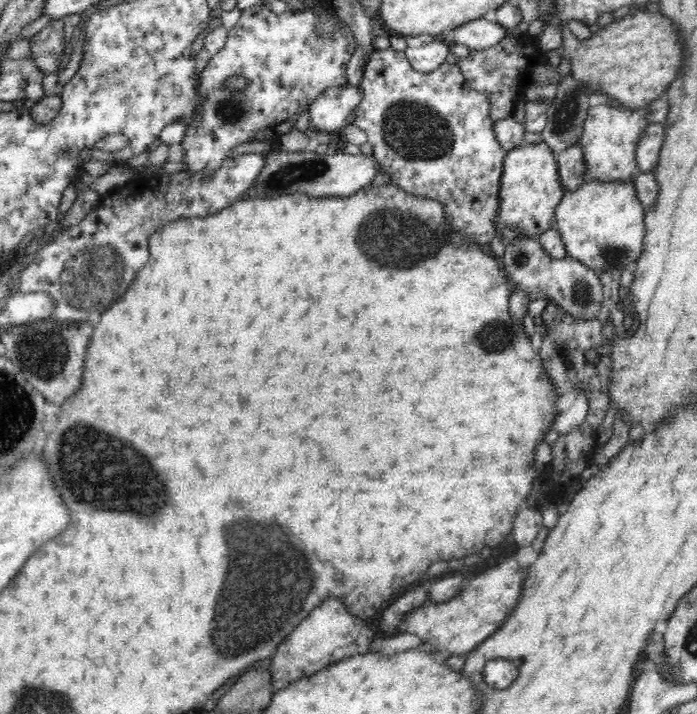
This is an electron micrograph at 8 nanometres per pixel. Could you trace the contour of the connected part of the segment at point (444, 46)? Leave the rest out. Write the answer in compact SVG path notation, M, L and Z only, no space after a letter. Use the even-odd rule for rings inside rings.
M445 37L439 38L418 47L406 47L404 52L413 70L430 73L446 62L449 41Z

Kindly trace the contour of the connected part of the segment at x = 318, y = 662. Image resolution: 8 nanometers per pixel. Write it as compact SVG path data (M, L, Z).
M326 600L274 650L270 658L270 666L266 670L270 673L268 679L272 684L278 680L292 682L292 680L298 680L300 676L310 676L316 670L330 666L332 662L341 658L366 654L374 641L374 636L374 631L366 626L366 621L353 616L342 602Z

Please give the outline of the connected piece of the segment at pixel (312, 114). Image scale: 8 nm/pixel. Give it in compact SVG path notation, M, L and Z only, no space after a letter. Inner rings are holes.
M330 87L316 97L308 108L309 125L321 132L339 132L348 114L360 102L358 87Z

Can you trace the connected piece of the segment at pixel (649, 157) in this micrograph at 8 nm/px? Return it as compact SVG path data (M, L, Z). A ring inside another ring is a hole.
M649 123L644 128L644 133L640 136L636 150L634 150L638 170L648 172L656 166L658 154L664 142L664 132L661 123Z

